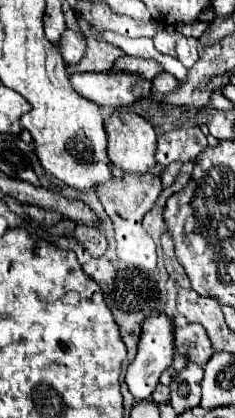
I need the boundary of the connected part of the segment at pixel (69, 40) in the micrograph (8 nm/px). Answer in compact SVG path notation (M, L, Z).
M67 28L56 47L67 64L77 64L84 56L84 48L86 48L84 42L86 42L84 38L76 36L70 28Z

